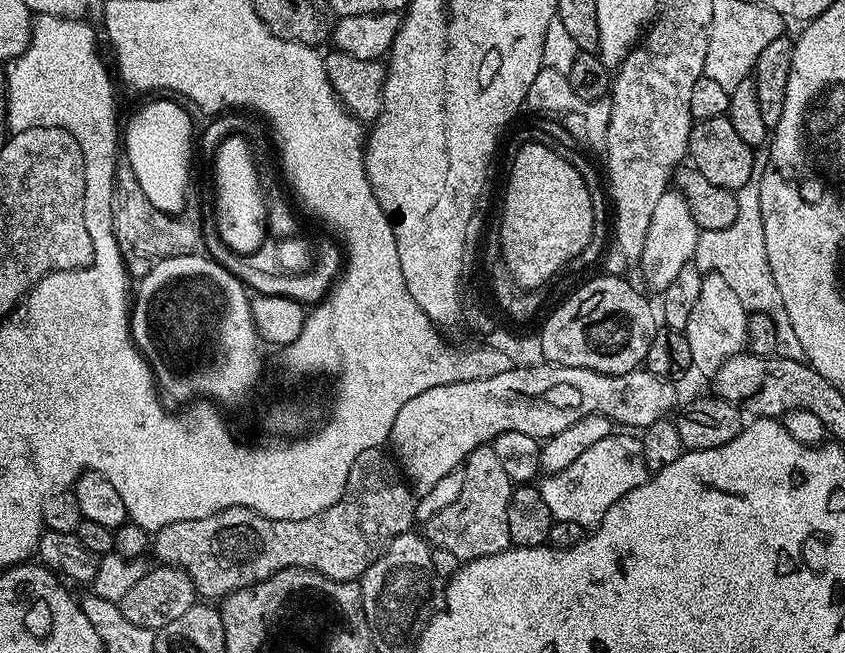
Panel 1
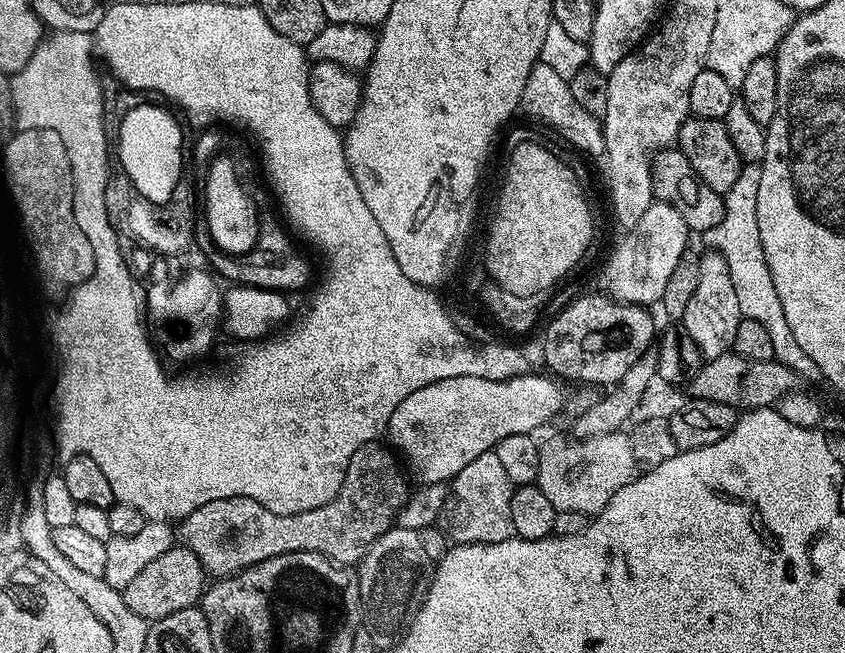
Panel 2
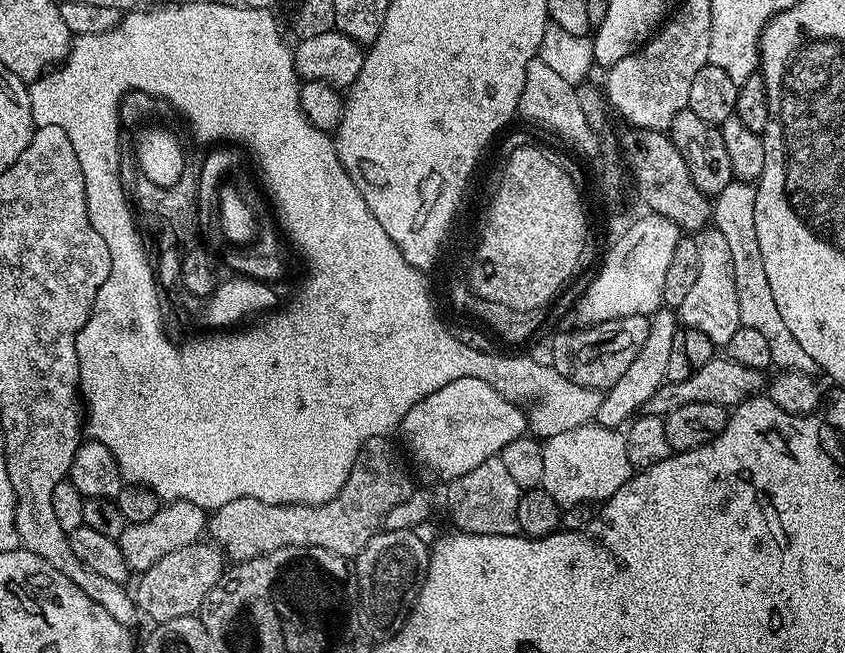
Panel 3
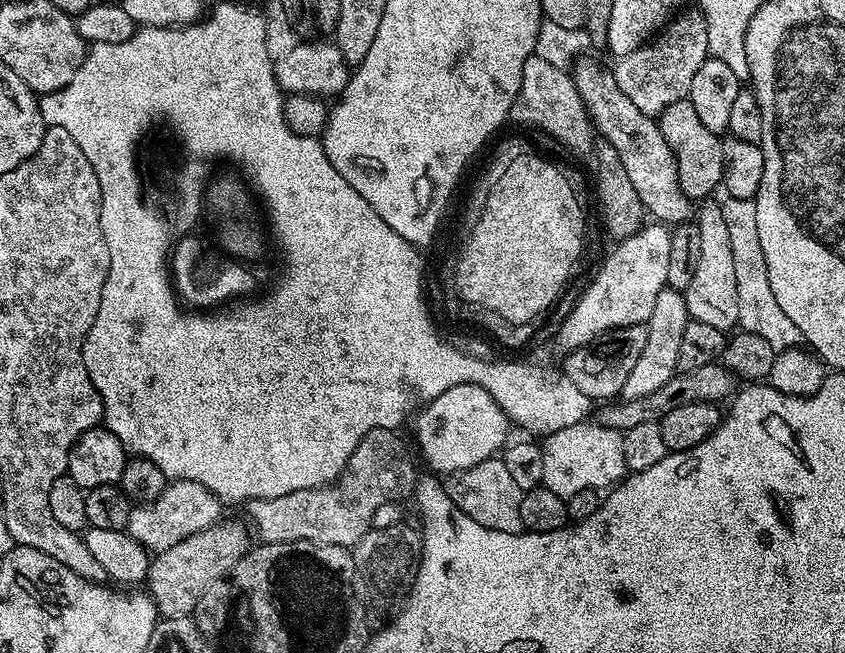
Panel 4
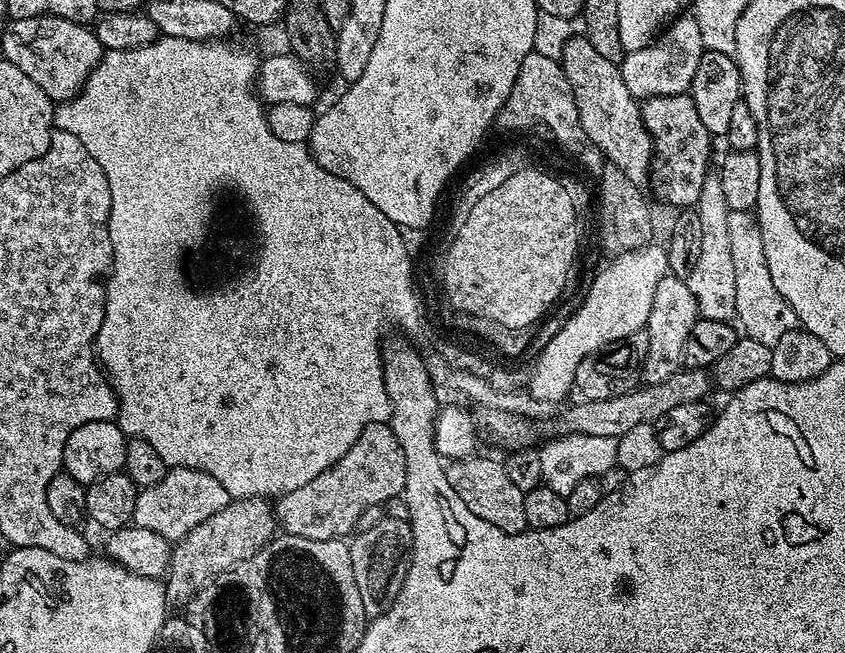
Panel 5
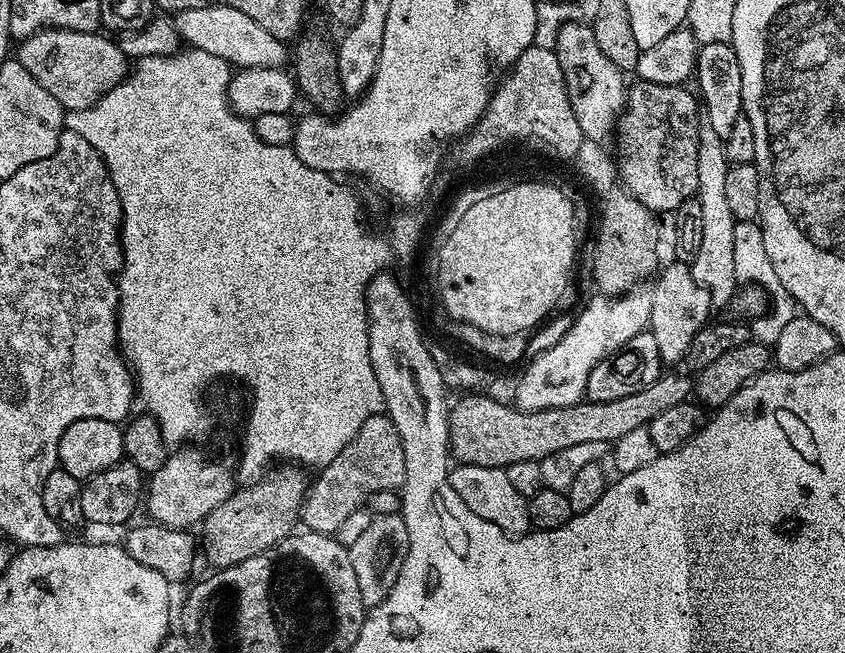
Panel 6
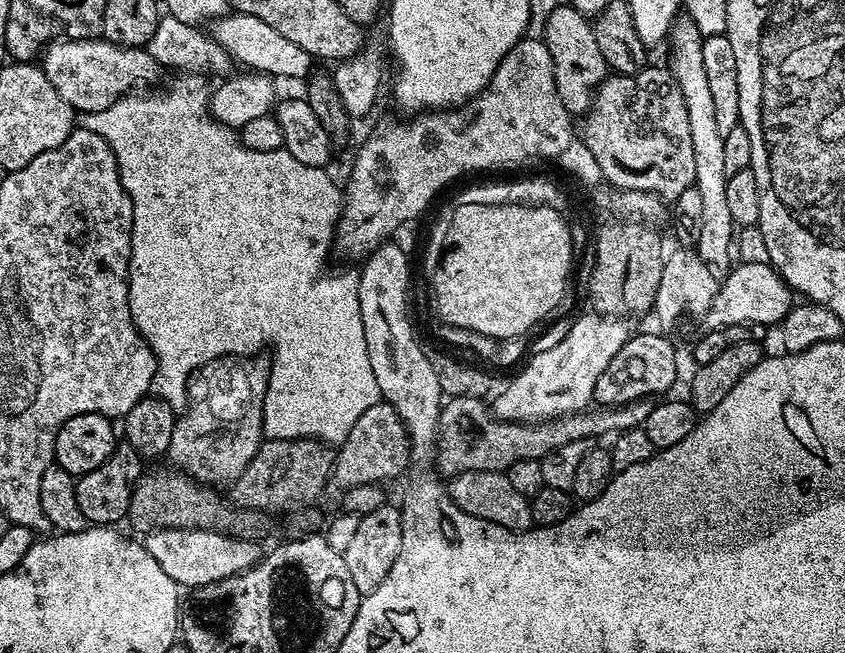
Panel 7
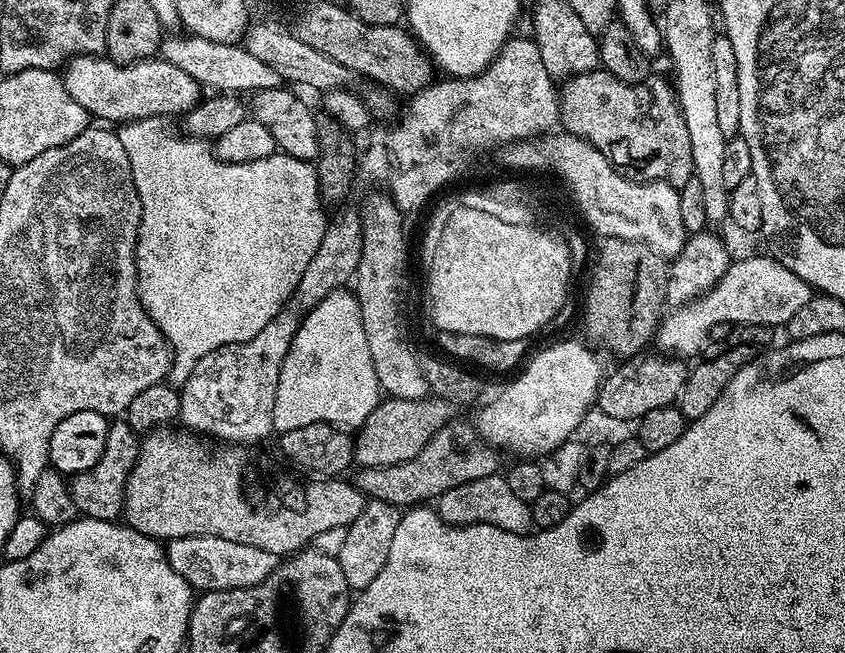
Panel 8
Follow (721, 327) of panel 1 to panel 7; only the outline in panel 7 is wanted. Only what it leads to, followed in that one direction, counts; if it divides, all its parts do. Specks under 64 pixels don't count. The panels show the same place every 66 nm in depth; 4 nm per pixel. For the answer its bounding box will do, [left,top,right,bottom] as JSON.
[670,14,734,269]

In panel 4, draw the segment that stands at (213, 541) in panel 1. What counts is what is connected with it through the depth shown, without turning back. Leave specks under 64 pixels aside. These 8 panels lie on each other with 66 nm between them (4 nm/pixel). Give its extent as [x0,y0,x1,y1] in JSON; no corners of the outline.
[247,428,418,549]

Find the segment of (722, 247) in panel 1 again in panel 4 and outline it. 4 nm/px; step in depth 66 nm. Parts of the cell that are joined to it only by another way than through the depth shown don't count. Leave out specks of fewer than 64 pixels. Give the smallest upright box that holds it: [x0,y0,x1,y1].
[720,198,802,352]

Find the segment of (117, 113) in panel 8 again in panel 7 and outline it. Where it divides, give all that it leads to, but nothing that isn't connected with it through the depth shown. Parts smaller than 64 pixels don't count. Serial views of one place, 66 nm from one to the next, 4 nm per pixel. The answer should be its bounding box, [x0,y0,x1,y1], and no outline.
[42,38,162,114]

